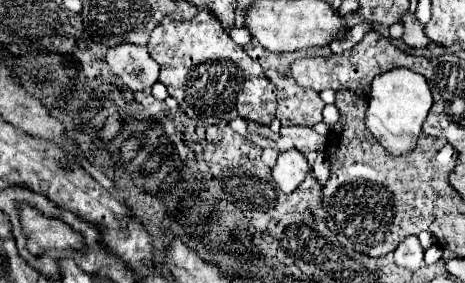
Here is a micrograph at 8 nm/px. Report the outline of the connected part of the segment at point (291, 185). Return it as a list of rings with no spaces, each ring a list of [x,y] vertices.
[[[288,150],[288,152],[280,152],[278,160],[272,168],[272,176],[276,180],[276,184],[280,186],[280,190],[284,190],[286,194],[294,192],[302,180],[306,178],[306,174],[310,172],[308,160],[302,152],[298,150]]]

